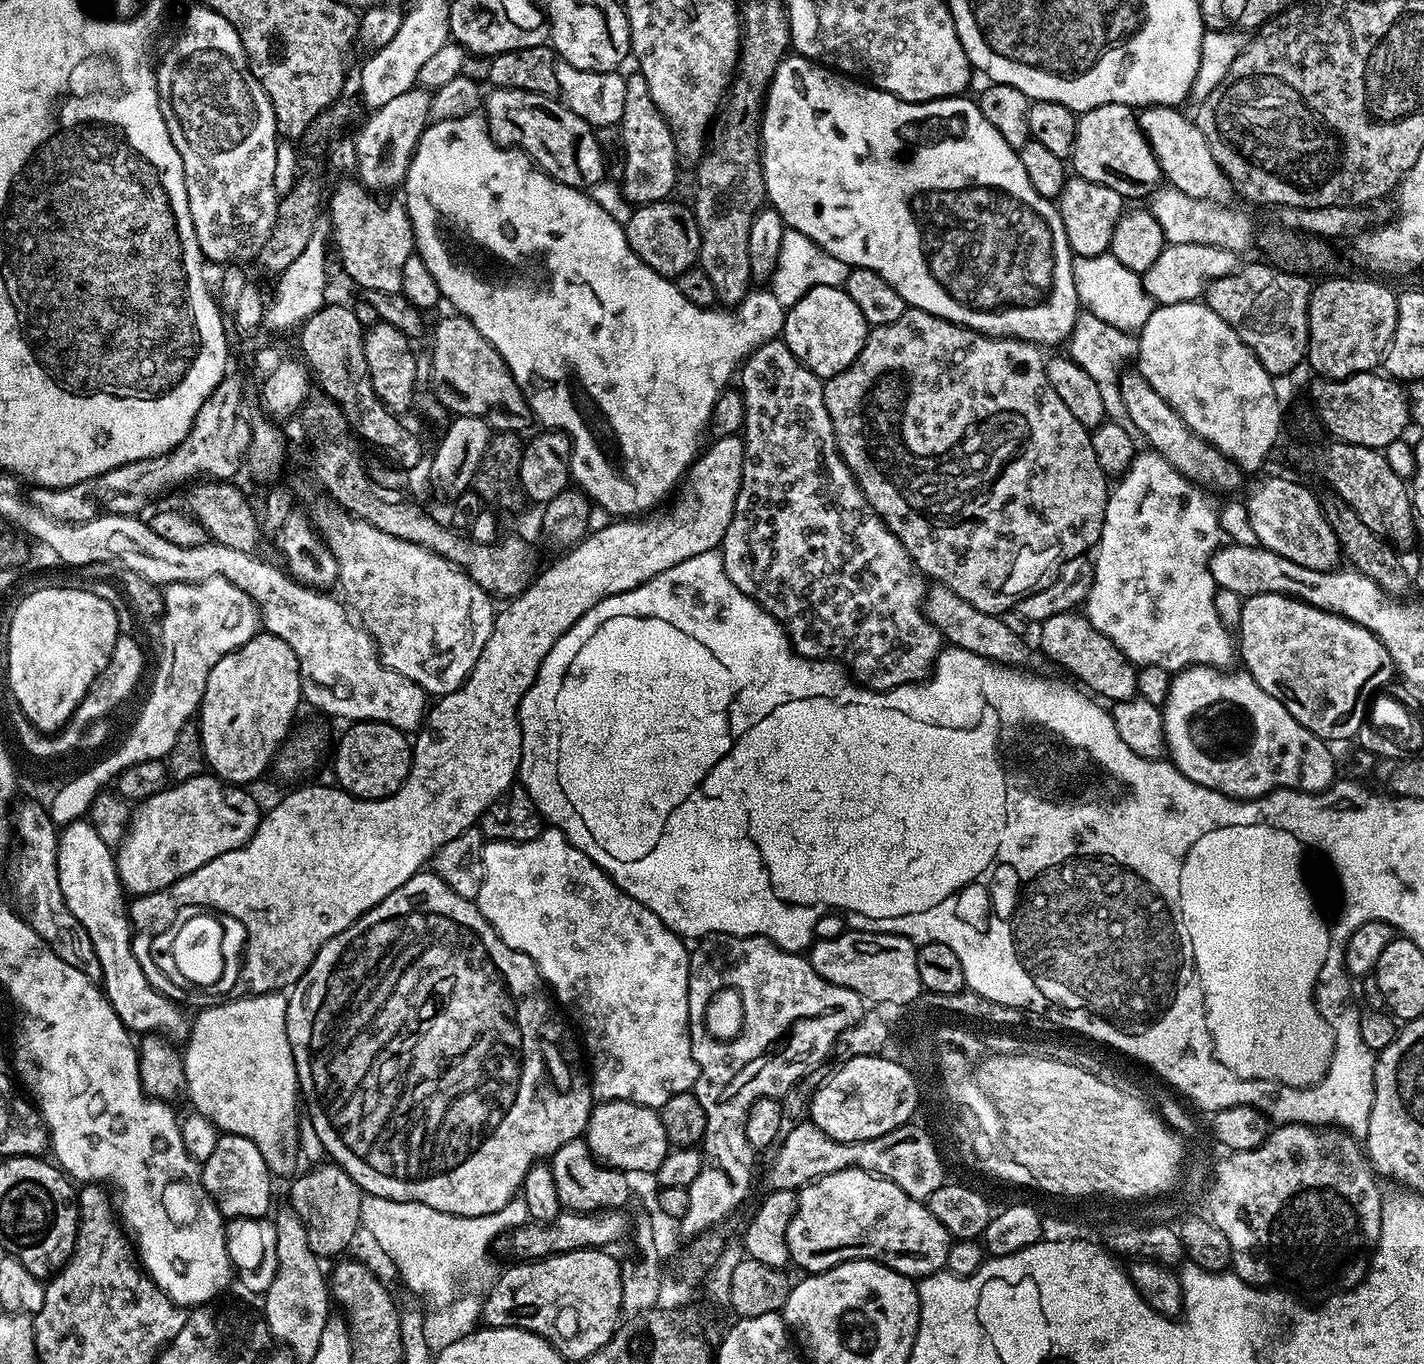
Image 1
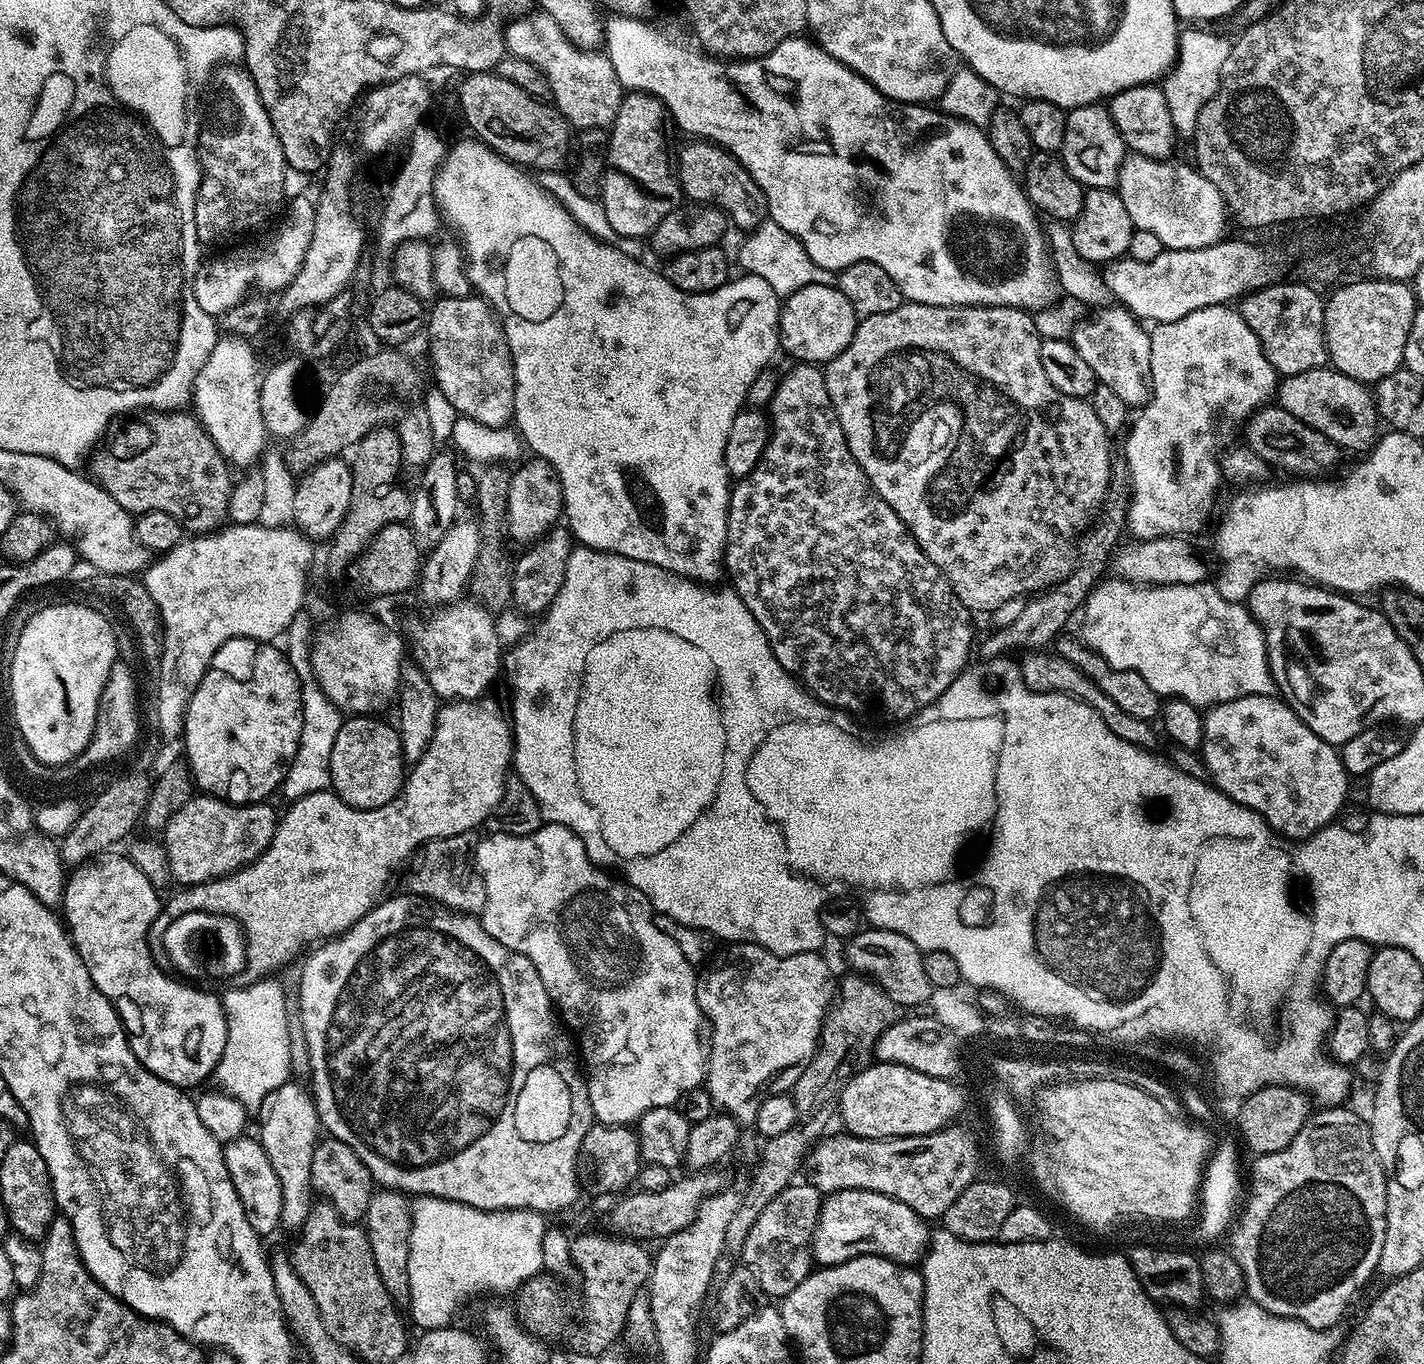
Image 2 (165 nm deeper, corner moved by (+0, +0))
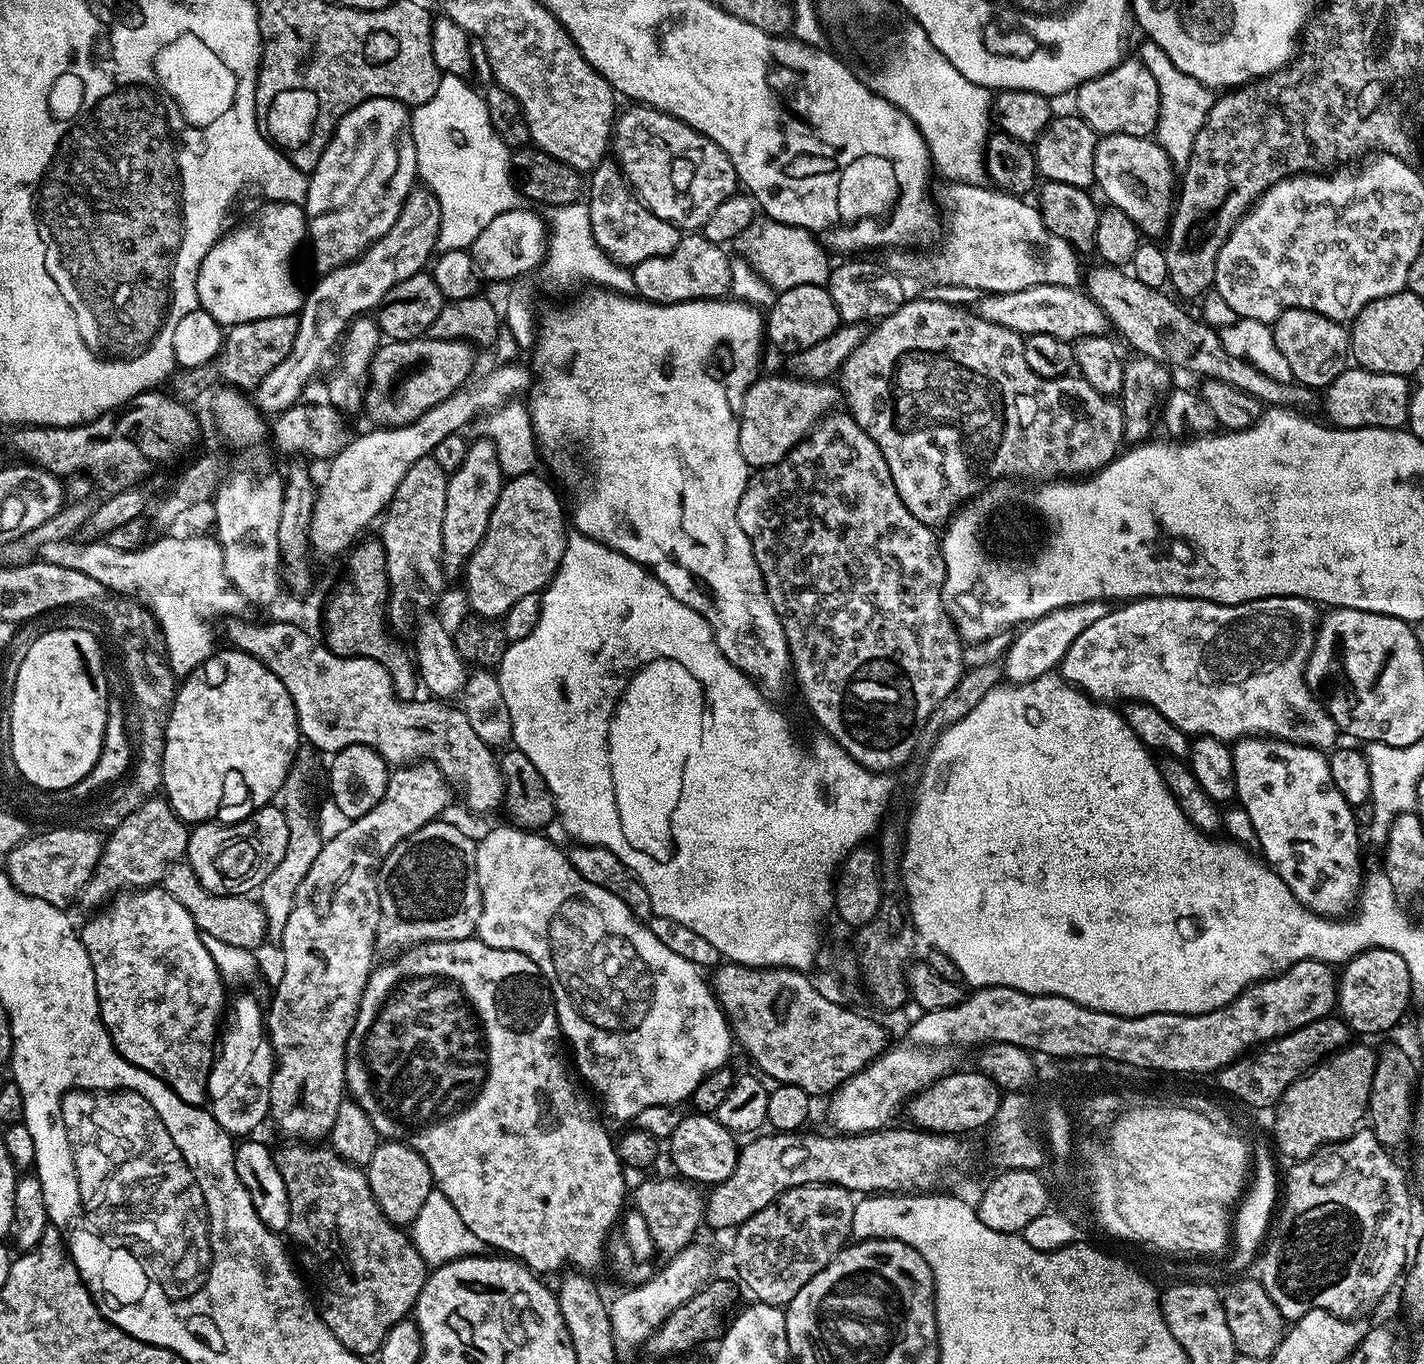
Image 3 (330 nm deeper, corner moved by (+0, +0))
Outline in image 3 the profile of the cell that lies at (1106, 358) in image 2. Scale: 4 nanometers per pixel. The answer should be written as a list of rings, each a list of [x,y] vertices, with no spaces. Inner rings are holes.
[[[1030,286],[1026,290],[984,294],[977,300],[980,300],[974,305],[977,316],[986,318],[986,322],[1006,326],[1025,337],[1050,334],[1054,338],[1075,342],[1082,336],[1105,335],[1110,328],[1103,310],[1090,299],[1087,291],[1079,287]]]

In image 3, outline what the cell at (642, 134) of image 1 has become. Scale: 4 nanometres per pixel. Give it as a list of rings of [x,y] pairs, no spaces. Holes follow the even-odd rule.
[[[606,158],[597,168],[593,168],[586,184],[586,203],[590,214],[590,226],[598,246],[602,246],[609,258],[619,264],[631,266],[646,262],[646,258],[658,258],[670,254],[678,246],[682,232],[670,222],[654,215],[628,187],[620,165],[615,159]]]

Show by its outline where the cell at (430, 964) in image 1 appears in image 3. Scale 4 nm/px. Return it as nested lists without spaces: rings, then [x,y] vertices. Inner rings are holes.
[[[479,938],[434,940],[431,944],[401,951],[397,956],[400,957],[389,964],[377,963],[368,975],[348,1047],[344,1050],[344,1087],[347,1095],[358,1106],[362,1106],[374,1130],[384,1140],[399,1140],[402,1144],[409,1144],[422,1156],[426,1166],[430,1166],[435,1191],[450,1198],[462,1222],[466,1222],[466,1226],[470,1226],[472,1233],[489,1249],[527,1264],[537,1274],[559,1273],[565,1266],[571,1266],[585,1274],[591,1273],[591,1268],[596,1268],[603,1262],[604,1243],[625,1211],[626,1169],[620,1163],[613,1137],[608,1137],[608,1132],[600,1121],[601,1113],[596,1113],[591,1102],[580,1093],[581,1085],[572,1081],[573,1073],[570,1068],[568,1073],[568,1068],[560,1057],[562,1033],[548,981],[534,961],[526,958],[526,954],[518,950],[498,950],[494,946],[486,946],[486,942]]]

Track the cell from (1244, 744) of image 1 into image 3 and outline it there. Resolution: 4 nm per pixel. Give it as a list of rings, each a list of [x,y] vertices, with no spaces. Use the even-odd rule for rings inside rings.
[[[1267,736],[1235,741],[1232,756],[1235,799],[1258,830],[1263,859],[1305,908],[1320,916],[1343,917],[1362,891],[1362,832],[1353,809],[1331,778],[1329,757],[1319,748]]]

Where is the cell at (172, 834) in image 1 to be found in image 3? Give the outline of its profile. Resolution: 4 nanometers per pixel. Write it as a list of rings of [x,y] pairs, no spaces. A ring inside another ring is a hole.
[[[265,806],[251,814],[253,816],[237,824],[209,822],[197,824],[189,831],[186,861],[208,892],[234,896],[255,893],[262,882],[270,878],[271,871],[283,861],[289,837],[283,807]]]

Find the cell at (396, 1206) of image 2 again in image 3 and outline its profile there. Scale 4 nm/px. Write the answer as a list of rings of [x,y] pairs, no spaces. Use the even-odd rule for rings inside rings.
[[[384,1140],[374,1150],[374,1158],[366,1166],[370,1190],[386,1218],[397,1226],[411,1226],[418,1218],[418,1210],[426,1197],[434,1191],[430,1166],[420,1154],[399,1140]]]

